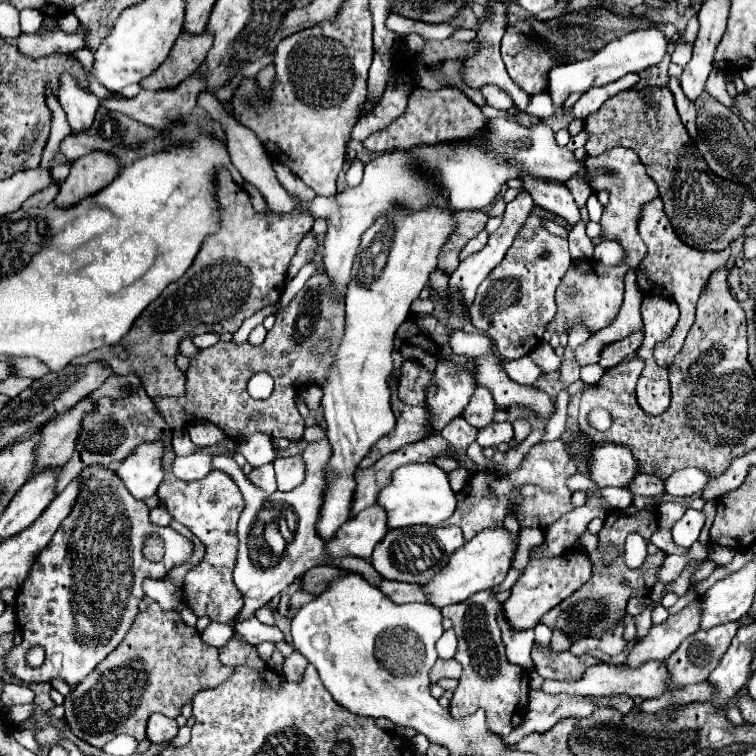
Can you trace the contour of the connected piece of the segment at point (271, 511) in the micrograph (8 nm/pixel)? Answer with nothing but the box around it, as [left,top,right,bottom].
[212,440,383,628]

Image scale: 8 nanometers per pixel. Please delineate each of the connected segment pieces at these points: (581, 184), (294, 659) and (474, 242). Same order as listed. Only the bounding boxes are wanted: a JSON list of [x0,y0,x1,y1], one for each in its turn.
[[566,176,592,208],[282,650,308,682],[460,230,488,260]]

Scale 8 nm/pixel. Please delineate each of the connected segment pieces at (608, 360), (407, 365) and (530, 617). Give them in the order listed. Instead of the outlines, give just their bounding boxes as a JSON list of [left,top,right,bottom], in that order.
[[598,330,644,370],[398,360,434,406],[502,550,592,630]]

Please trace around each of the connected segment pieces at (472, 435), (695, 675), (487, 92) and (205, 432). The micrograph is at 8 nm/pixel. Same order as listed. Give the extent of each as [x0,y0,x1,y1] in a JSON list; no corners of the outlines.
[[440,418,478,452],[666,622,738,686],[481,85,514,110],[190,422,228,446]]

